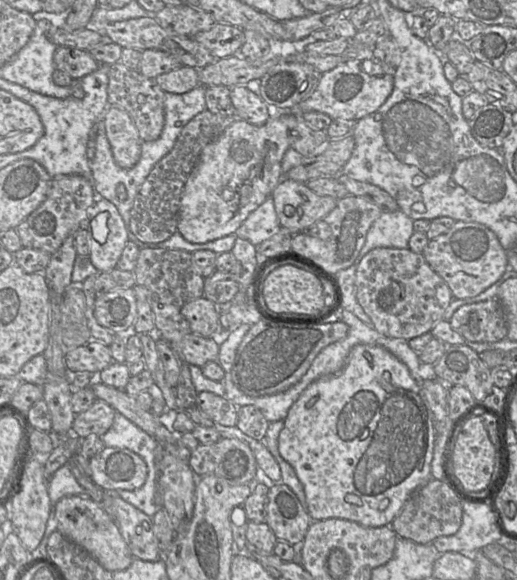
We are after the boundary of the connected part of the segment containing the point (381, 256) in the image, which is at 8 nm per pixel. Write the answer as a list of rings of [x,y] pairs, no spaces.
[[[374,248],[357,267],[356,298],[379,333],[410,340],[430,332],[441,320],[451,301],[452,292],[427,263],[422,253],[409,248]]]

